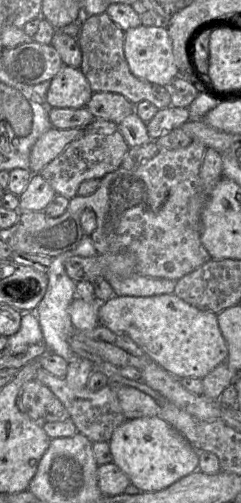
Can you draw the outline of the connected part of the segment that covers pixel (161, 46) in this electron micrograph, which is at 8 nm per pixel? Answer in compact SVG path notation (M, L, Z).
M140 25L124 32L124 59L138 79L165 87L179 75L165 27Z

